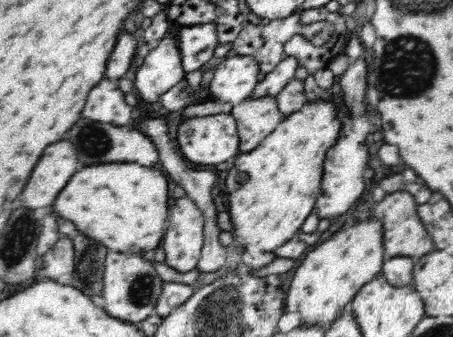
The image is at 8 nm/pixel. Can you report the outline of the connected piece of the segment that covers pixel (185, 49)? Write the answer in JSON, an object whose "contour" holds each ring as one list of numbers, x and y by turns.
{"contour":[[215,23,181,27,177,41,185,74,193,72,213,62,217,48,217,27]]}

